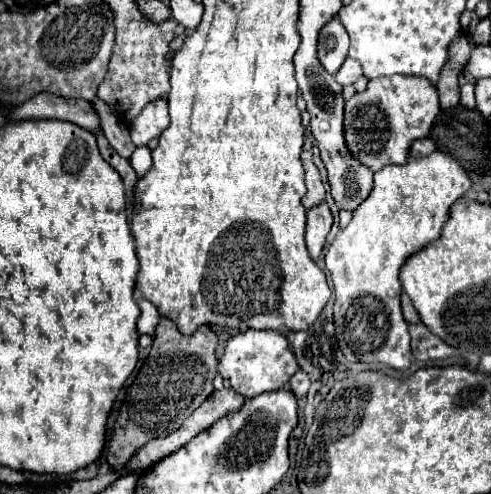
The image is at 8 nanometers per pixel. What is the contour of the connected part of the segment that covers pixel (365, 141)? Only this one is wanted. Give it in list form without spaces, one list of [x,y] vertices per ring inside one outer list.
[[[407,76],[369,80],[367,90],[345,102],[343,134],[347,150],[371,172],[381,170],[385,164],[407,164],[411,144],[429,136],[439,110],[437,88],[429,80],[407,80]]]

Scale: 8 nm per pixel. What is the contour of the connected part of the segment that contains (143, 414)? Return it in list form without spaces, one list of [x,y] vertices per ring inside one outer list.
[[[159,320],[153,348],[143,362],[143,370],[139,370],[129,388],[111,434],[107,462],[113,470],[123,470],[131,456],[149,440],[175,432],[183,420],[187,420],[205,402],[213,392],[213,378],[217,374],[217,342],[219,338],[211,326],[201,326],[195,334],[185,336],[177,330],[173,320]]]

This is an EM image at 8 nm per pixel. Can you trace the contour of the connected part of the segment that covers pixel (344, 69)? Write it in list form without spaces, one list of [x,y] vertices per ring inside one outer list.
[[[345,60],[343,62],[343,66],[341,66],[341,70],[335,74],[335,80],[341,84],[341,86],[345,86],[345,84],[353,84],[359,76],[363,76],[363,68],[355,62],[355,60]]]

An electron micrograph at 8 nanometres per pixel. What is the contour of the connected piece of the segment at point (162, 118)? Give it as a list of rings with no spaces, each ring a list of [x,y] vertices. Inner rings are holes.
[[[155,98],[149,102],[143,112],[133,120],[129,132],[135,146],[147,146],[151,138],[161,136],[161,132],[169,126],[169,112],[165,98]]]

